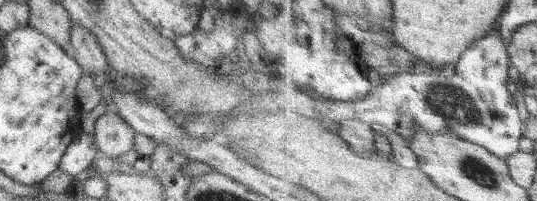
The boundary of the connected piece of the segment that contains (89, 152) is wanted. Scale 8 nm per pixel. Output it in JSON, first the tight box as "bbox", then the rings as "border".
{"bbox":[58,132,98,178],"border":[[[82,132],[67,146],[58,168],[77,178],[92,164],[98,151],[94,135]]]}

